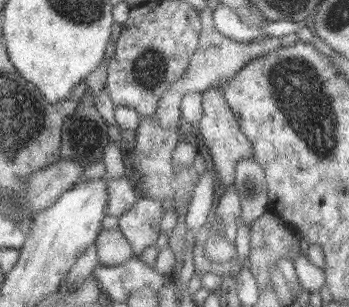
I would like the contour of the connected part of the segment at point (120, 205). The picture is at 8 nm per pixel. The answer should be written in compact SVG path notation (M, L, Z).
M121 177L119 179L105 179L105 190L107 193L107 204L105 214L107 216L121 216L130 206L139 199L139 192L134 189L132 180Z

